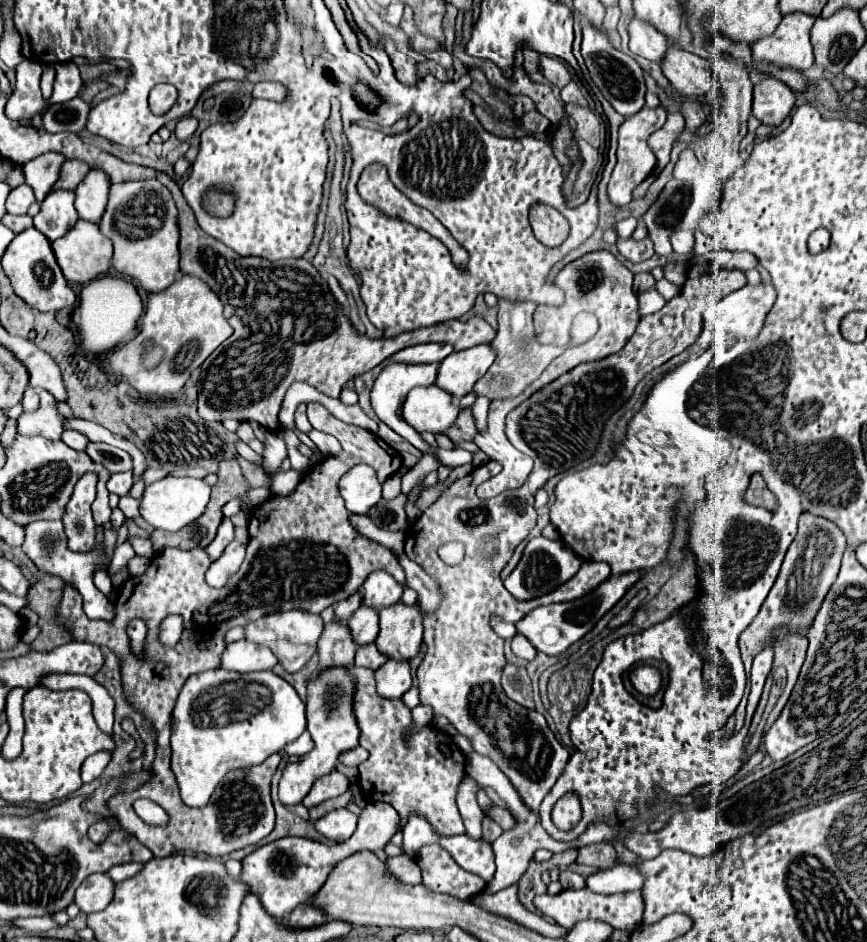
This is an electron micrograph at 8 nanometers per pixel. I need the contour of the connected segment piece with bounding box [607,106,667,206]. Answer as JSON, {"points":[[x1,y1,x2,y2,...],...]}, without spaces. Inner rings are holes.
{"points":[[645,106,641,112,637,112,635,116,627,118,621,124,621,128,619,128,617,164,613,168,613,174,611,174,611,180,609,180,609,186,607,186,607,194,609,194,611,204,627,206,631,202,631,192,635,190,635,186,639,186,651,174,651,170,655,168,655,156,653,156,651,148,647,146,647,138,665,124,665,118,667,118,667,112,661,106,655,108,655,110,649,110]]}

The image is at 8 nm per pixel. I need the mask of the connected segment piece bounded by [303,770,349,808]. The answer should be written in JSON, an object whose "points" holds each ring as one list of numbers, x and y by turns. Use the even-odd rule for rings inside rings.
{"points":[[333,770,329,772,327,776,323,776,321,780,317,780,311,788,311,792,305,796,303,804,307,808,311,806,317,806,329,798,335,798,335,796,341,796,343,792,347,792,349,788,349,780,339,772,339,770]]}

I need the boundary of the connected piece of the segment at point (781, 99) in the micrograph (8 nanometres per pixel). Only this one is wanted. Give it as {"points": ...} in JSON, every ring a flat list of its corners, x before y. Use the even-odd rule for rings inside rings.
{"points":[[767,78,755,84,753,90,753,116,771,128,777,128,791,112,795,104,793,90,775,78]]}

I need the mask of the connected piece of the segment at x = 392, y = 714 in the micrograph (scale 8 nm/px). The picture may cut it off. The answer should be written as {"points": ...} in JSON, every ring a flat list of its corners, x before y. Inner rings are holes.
{"points":[[351,666,349,674,355,680,353,716,361,730,359,744,367,748,371,756,359,766,359,786,365,800,389,802,397,808,403,824,411,810,419,810,439,834,465,834,463,820,455,804,457,784,465,776,465,756,457,746,441,742,438,736,447,734,439,732,435,726,415,728,411,712,401,700,381,698,375,692,373,670],[405,732,410,733,409,739,404,738]]}

